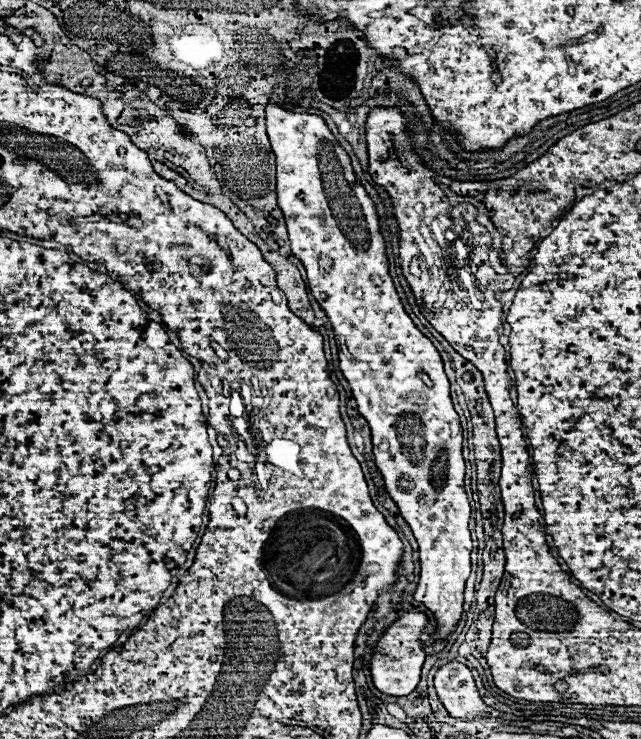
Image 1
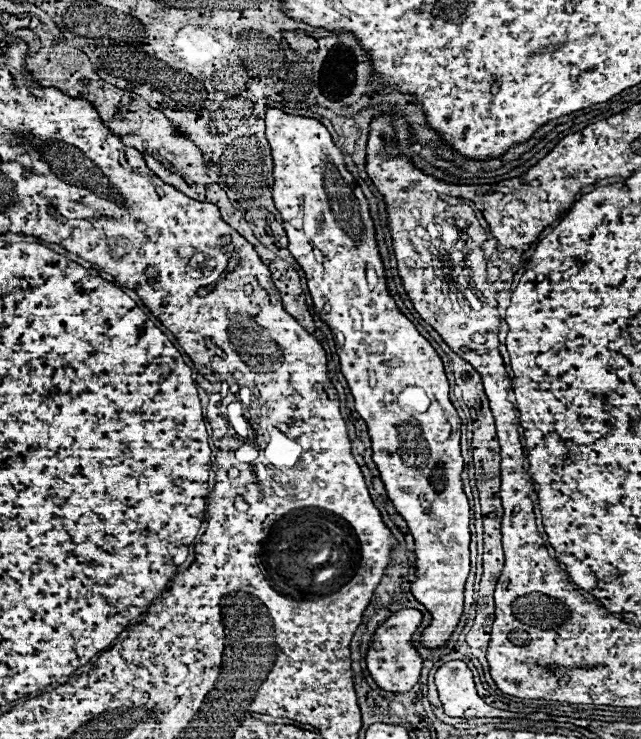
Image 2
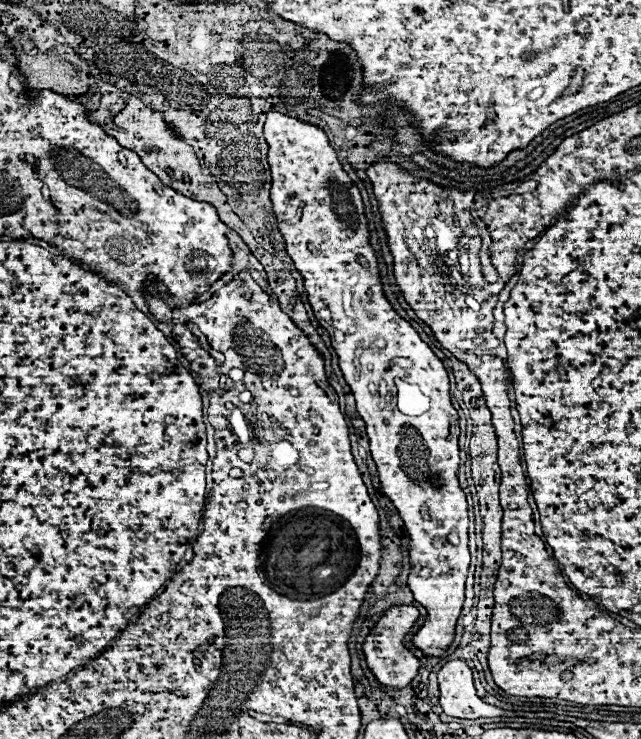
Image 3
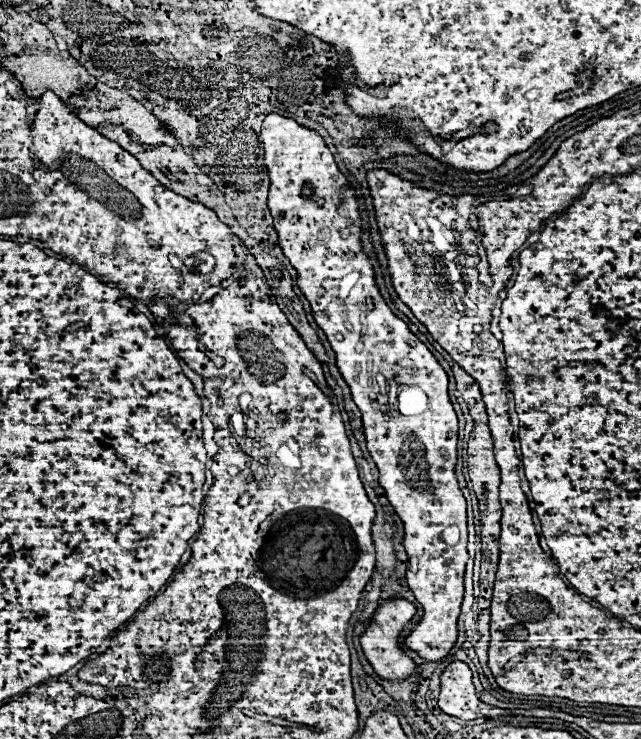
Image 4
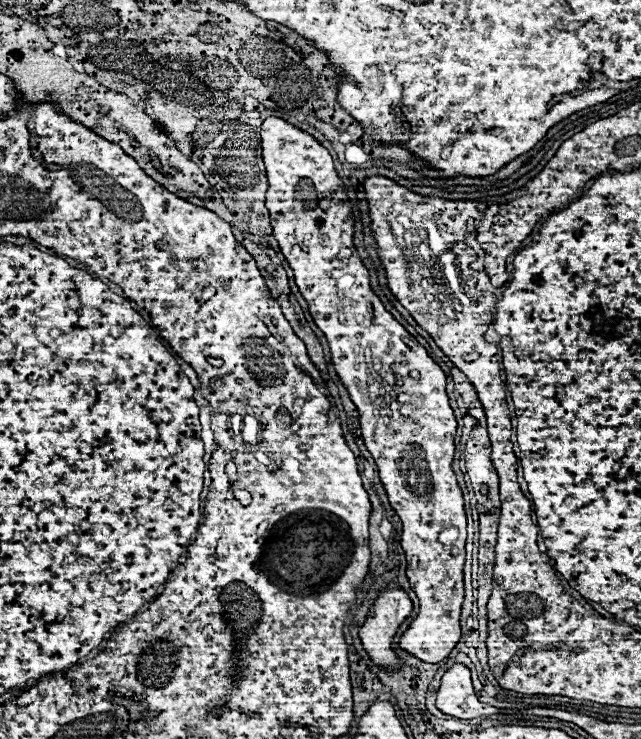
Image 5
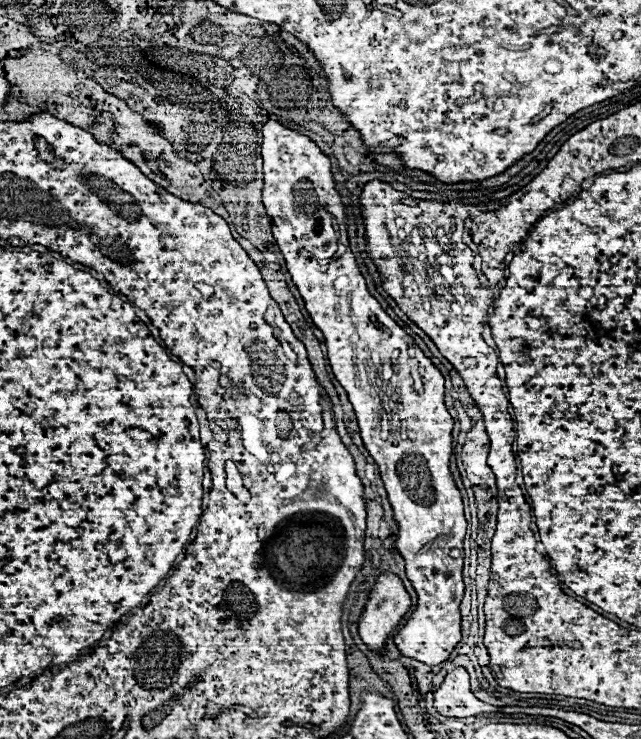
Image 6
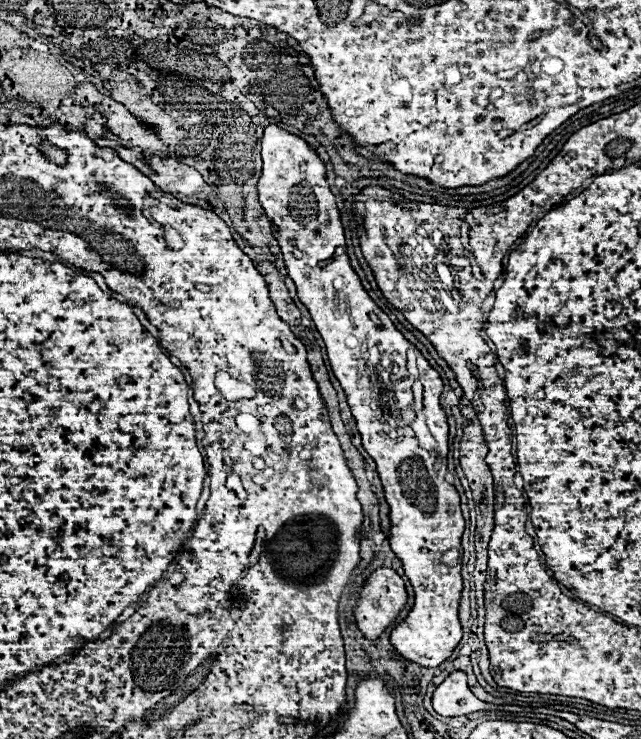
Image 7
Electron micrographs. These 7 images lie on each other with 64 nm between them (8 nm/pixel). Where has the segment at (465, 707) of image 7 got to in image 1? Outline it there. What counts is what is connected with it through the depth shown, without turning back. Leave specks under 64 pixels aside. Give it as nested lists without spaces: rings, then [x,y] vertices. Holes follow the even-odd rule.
[[[452,660],[438,668],[434,676],[434,686],[440,702],[452,718],[474,720],[474,718],[501,718],[509,721],[521,721],[522,716],[500,712],[486,706],[476,690],[472,672],[468,666]]]

